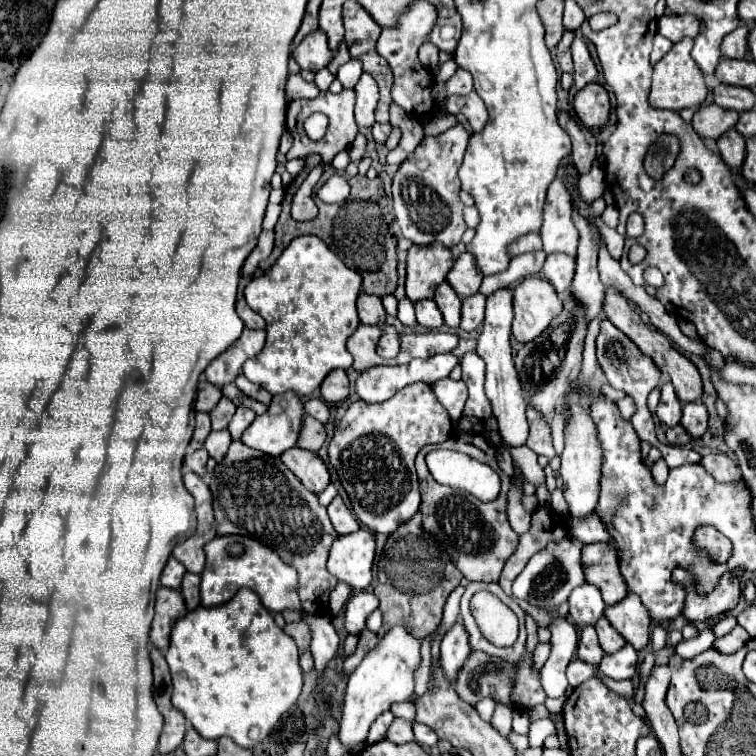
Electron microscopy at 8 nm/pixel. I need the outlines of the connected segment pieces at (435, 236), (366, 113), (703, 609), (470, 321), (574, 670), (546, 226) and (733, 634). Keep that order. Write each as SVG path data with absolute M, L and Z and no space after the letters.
M460 123L456 127L444 131L438 137L424 137L422 143L416 147L416 151L400 165L398 173L394 175L394 181L392 181L394 213L396 213L398 225L402 229L402 235L408 237L410 241L414 241L416 245L430 245L434 241L440 241L442 245L452 249L454 245L460 243L460 239L462 239L462 235L466 231L466 223L464 223L464 217L462 217L464 205L462 205L462 201L458 197L458 193L460 193L458 169L462 165L466 145L468 145L468 133Z
M364 73L356 83L354 91L356 91L356 123L360 127L372 127L376 123L374 109L378 105L378 85L368 73Z
M726 573L718 579L714 591L710 591L706 595L698 595L696 589L692 589L690 595L686 595L686 597L688 599L686 599L684 617L694 625L706 623L736 607L736 603L740 601L740 581L736 575Z
M476 293L462 301L462 323L460 329L474 331L484 321L484 307L486 307L486 295Z
M576 659L576 661L570 661L570 665L568 665L568 671L566 671L568 685L570 685L572 689L574 689L574 687L578 687L580 683L588 681L588 679L594 675L594 671L596 671L596 667L594 667L594 665L588 665L588 663L580 661L580 659Z
M558 175L548 189L540 235L546 253L566 253L576 257L580 235L572 221L572 195L566 189L562 175Z
M736 625L728 635L724 635L722 639L716 639L714 645L712 645L712 649L716 649L722 655L732 655L738 649L742 649L748 639L750 639L750 635L746 633L746 629L742 629L740 625Z

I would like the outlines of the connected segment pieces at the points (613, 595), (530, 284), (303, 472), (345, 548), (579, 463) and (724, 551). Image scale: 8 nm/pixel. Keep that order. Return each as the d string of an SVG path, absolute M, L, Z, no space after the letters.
M612 541L586 545L582 551L586 581L596 585L606 605L622 601L628 593L626 583L618 569L618 551Z
M526 277L514 291L512 335L516 341L528 343L538 337L562 309L562 301L548 281Z
M292 447L282 453L282 463L304 483L306 489L314 491L316 495L322 493L330 483L330 473L324 461L302 447Z
M368 529L340 535L330 549L328 571L348 583L352 589L366 589L372 583L372 563L376 555L376 539Z
M582 397L572 405L570 421L566 425L566 447L562 453L562 481L564 481L564 499L568 503L570 515L584 519L588 517L598 503L598 479L600 479L600 447L596 439L596 427L588 415L590 397Z
M706 525L706 527L698 529L698 535L694 537L694 541L700 547L704 547L710 553L710 557L714 561L718 561L718 563L726 563L730 559L730 555L732 555L730 539L724 537L716 527L708 527Z

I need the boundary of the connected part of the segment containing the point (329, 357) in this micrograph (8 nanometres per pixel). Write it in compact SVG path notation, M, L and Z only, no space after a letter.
M302 235L296 237L280 255L280 259L272 265L270 271L266 271L260 277L254 277L246 289L244 297L246 303L262 315L266 321L266 347L252 359L244 363L242 373L256 385L264 387L272 395L294 391L296 395L308 397L314 389L320 387L324 377L334 369L350 369L352 367L352 355L346 349L348 337L356 331L360 325L358 311L356 311L356 299L362 291L362 279L360 275L346 267L328 247L322 243L322 239L314 235Z

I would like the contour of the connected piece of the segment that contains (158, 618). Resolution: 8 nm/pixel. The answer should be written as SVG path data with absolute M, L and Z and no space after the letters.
M160 587L156 591L156 615L150 629L150 641L154 647L158 647L162 653L166 653L170 631L178 619L186 615L182 593L176 589Z

